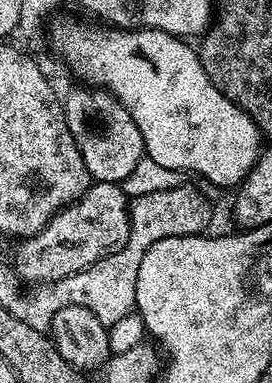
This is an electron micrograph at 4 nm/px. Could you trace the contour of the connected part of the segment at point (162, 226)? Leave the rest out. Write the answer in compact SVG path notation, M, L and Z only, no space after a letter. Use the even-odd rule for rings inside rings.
M190 186L176 189L159 190L156 193L144 194L129 201L130 233L128 242L119 252L105 256L100 262L88 266L83 272L72 274L63 280L45 285L38 296L30 296L20 307L20 315L28 326L49 329L51 315L64 306L84 306L100 318L104 325L112 325L120 318L135 311L136 274L140 274L140 262L148 254L148 246L156 246L164 238L177 236L196 236L207 231L210 224L210 204Z

